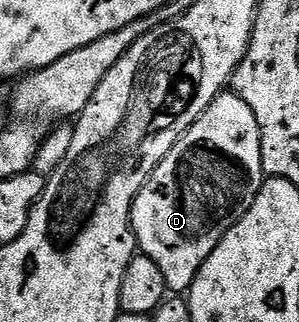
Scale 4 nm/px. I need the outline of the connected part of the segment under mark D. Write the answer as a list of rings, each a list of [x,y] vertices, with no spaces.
[[[233,92],[218,94],[216,100],[212,100],[212,104],[209,108],[190,125],[188,132],[183,134],[182,139],[174,145],[172,152],[168,152],[168,156],[164,156],[164,160],[154,169],[152,176],[144,184],[144,188],[140,188],[140,192],[132,204],[130,222],[134,226],[137,249],[141,251],[141,253],[148,255],[156,264],[156,268],[160,268],[160,272],[164,272],[167,291],[173,292],[178,296],[185,295],[187,291],[189,291],[191,284],[196,280],[196,276],[204,264],[204,260],[208,260],[208,256],[212,256],[216,244],[220,244],[222,237],[241,220],[244,216],[244,212],[248,212],[248,208],[252,208],[252,204],[260,192],[263,181],[262,137],[260,136],[260,124],[256,124],[256,116],[252,116],[252,108],[248,108],[248,104],[244,104],[244,100],[240,100],[238,94]]]

